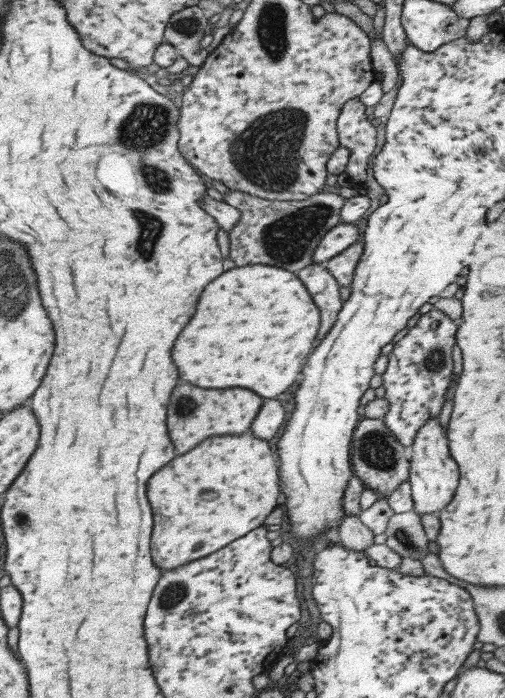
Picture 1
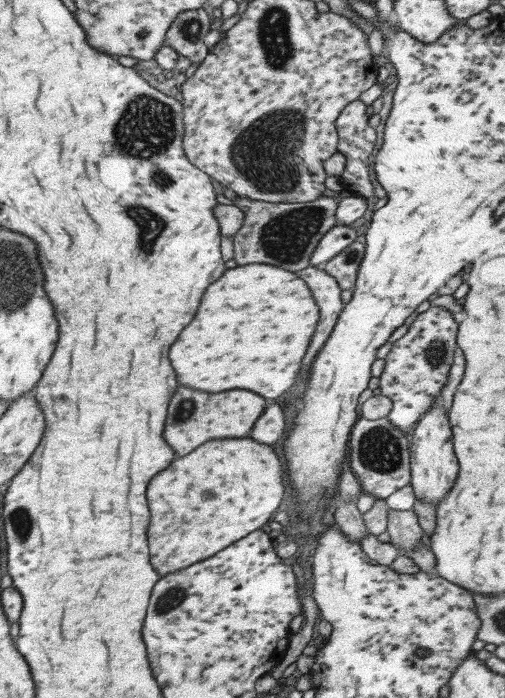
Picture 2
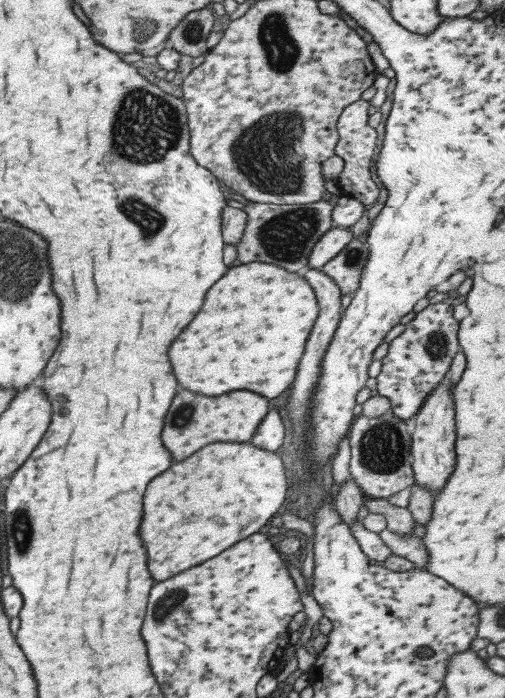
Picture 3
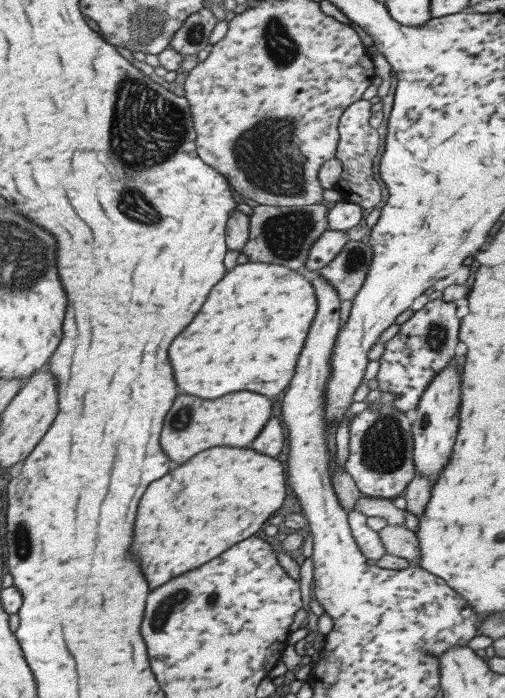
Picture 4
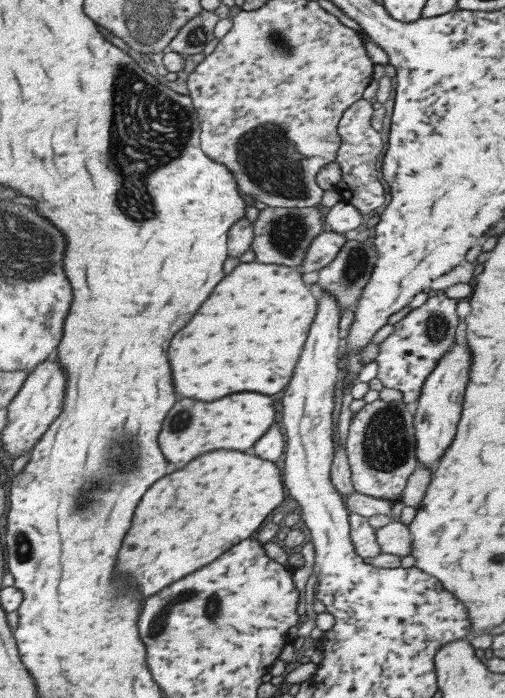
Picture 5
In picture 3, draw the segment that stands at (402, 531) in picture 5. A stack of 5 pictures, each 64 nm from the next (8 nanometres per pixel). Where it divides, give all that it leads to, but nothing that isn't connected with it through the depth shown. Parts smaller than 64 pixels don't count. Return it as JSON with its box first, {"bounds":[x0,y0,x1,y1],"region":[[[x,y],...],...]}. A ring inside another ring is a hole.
{"bounds":[379,528,426,568],"region":[[[385,528],[379,532],[379,538],[387,545],[387,548],[391,550],[391,555],[405,558],[413,564],[414,567],[426,568],[426,552],[423,542],[417,536],[411,535],[399,535],[399,533],[393,533],[389,529]]]}

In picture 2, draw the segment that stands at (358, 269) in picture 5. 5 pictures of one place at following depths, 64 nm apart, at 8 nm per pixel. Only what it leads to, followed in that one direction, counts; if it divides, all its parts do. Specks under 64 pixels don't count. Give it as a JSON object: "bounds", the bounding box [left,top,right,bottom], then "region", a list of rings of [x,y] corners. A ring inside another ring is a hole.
{"bounds":[321,242,365,290],"region":[[[351,242],[341,252],[337,253],[331,261],[324,263],[321,269],[336,280],[340,290],[351,290],[359,264],[362,262],[365,245],[361,242]]]}

